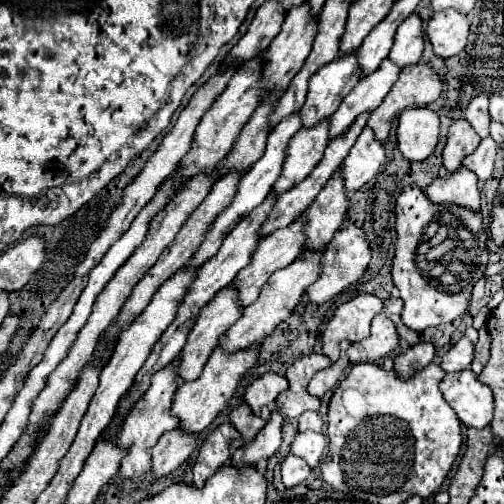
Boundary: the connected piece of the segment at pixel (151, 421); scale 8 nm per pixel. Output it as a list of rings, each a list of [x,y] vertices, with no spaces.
[[[176,361],[172,365],[166,365],[164,369],[156,371],[150,383],[150,389],[144,393],[144,397],[134,405],[134,409],[128,413],[128,417],[122,423],[120,435],[116,437],[118,447],[126,449],[126,457],[120,461],[120,469],[116,473],[116,477],[120,479],[134,479],[138,475],[144,475],[146,471],[150,471],[150,457],[148,457],[148,449],[152,445],[158,443],[158,439],[166,433],[176,429],[176,417],[170,417],[170,405],[172,405],[172,397],[180,385],[180,377],[176,375]]]

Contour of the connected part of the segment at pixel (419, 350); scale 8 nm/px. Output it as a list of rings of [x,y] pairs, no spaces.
[[[422,341],[422,343],[412,345],[408,351],[400,353],[394,359],[394,369],[404,379],[404,377],[410,377],[412,373],[418,373],[420,369],[424,369],[432,359],[434,359],[434,345],[428,341]]]

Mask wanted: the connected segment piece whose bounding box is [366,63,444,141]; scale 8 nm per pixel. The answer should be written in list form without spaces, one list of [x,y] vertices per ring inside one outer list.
[[[418,63],[418,65],[412,65],[412,67],[408,67],[408,69],[402,69],[400,75],[398,75],[398,79],[396,79],[396,83],[394,83],[392,89],[390,89],[390,93],[388,93],[386,99],[382,101],[382,105],[370,113],[370,117],[368,117],[368,121],[366,121],[366,127],[370,127],[370,129],[374,131],[376,141],[384,141],[384,139],[388,137],[388,133],[390,133],[388,129],[390,129],[392,121],[394,121],[404,109],[410,109],[410,107],[426,107],[428,103],[436,101],[436,99],[442,95],[442,91],[444,91],[444,83],[442,83],[442,79],[434,73],[432,67]]]

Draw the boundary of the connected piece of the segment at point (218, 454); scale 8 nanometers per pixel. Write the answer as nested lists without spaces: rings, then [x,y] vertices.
[[[224,423],[218,425],[216,429],[212,429],[208,433],[208,437],[204,439],[198,459],[194,463],[194,485],[196,487],[204,487],[206,479],[212,477],[222,465],[228,463],[230,459],[230,451],[228,445],[232,439],[236,439],[238,433],[234,429],[234,425]]]

